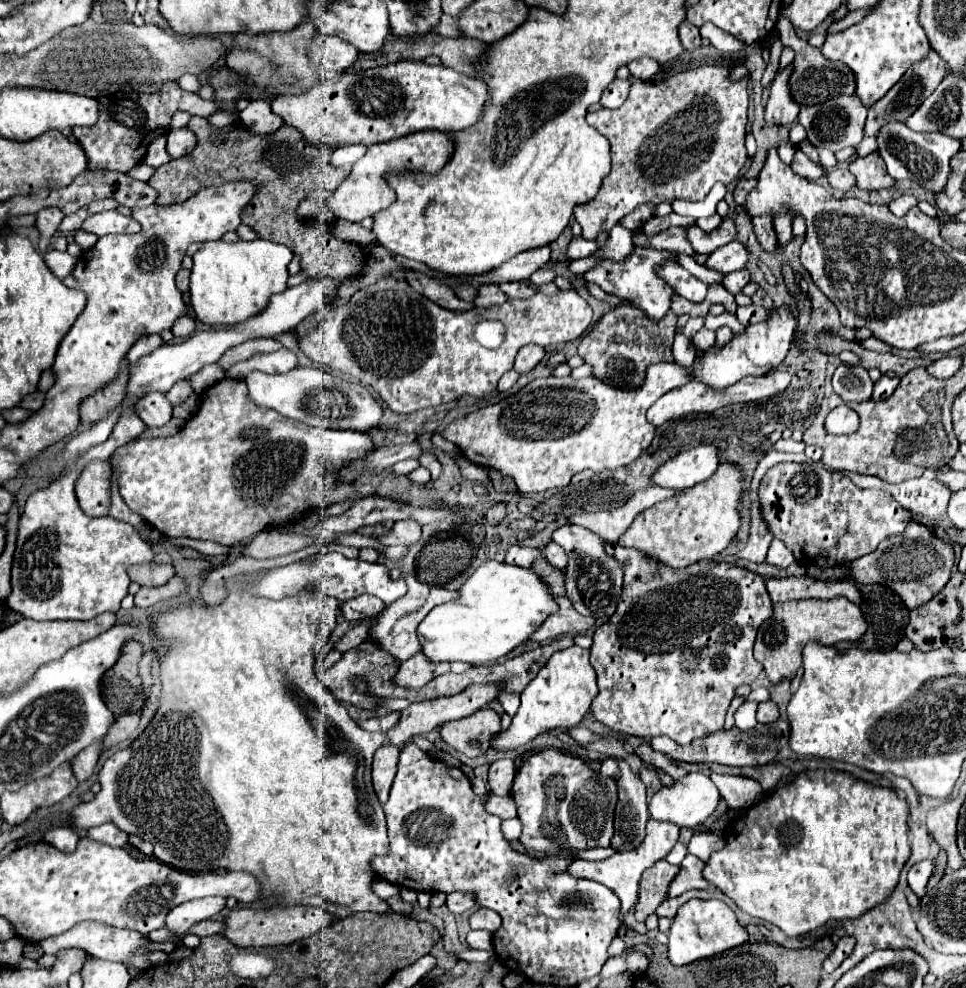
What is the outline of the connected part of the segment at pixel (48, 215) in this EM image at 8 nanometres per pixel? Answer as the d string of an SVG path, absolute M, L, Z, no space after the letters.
M43 209L43 211L37 213L37 223L35 225L37 225L39 233L41 233L41 243L39 243L41 251L49 245L49 239L57 231L63 217L65 215L63 215L61 209Z

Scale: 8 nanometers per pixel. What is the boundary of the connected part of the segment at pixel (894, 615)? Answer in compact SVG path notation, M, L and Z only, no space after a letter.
M859 585L863 593L863 615L867 619L867 633L857 641L859 649L889 651L905 637L909 609L901 599L881 585Z

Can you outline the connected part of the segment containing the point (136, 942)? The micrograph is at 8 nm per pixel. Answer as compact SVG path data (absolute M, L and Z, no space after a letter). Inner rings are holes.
M83 921L61 933L57 937L43 939L39 945L45 953L59 953L61 949L83 949L93 957L109 959L109 961L123 961L129 957L137 947L147 945L147 937L127 929L115 929L111 925L99 925L97 921Z

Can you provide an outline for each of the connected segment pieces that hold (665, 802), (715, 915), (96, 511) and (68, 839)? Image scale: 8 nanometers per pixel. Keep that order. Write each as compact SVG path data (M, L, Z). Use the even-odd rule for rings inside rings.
M689 773L683 779L675 779L673 785L661 787L649 803L649 813L655 821L671 821L677 823L679 827L697 827L701 825L717 807L719 801L719 791L715 783L705 777L703 773Z
M691 899L675 915L669 929L669 961L677 967L689 965L693 961L719 955L731 947L743 945L747 941L747 931L737 923L733 909L719 899Z
M91 461L75 481L75 493L81 509L91 517L103 517L109 509L109 461Z
M57 827L57 829L51 829L45 833L45 843L57 847L59 851L63 853L73 853L75 847L77 847L77 833L71 829L71 827Z

